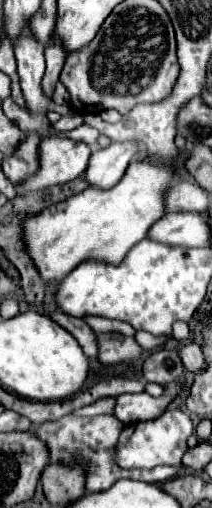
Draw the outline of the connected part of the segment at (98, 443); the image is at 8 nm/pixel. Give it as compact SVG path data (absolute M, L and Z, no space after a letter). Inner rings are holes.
M63 416L55 422L45 422L41 426L37 426L37 434L47 442L49 452L51 452L51 460L73 460L73 456L85 456L85 460L89 460L87 464L87 484L85 484L85 492L103 492L109 486L113 486L117 480L121 478L129 478L129 480L143 480L143 482L153 482L153 484L163 484L171 478L181 476L181 472L185 470L183 466L157 466L153 470L123 470L115 464L113 460L113 440L119 438L123 424L111 416L95 416L95 418L77 418L77 416Z

